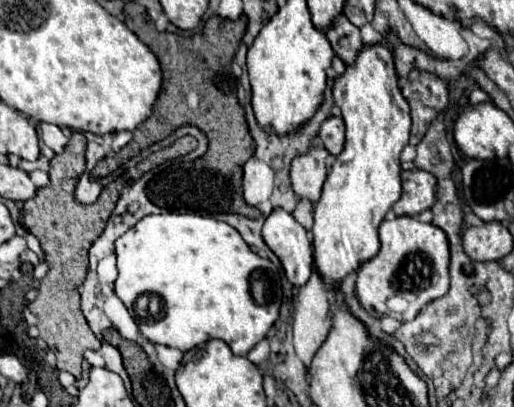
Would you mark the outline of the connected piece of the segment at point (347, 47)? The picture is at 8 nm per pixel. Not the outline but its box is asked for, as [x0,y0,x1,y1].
[325,16,363,66]

